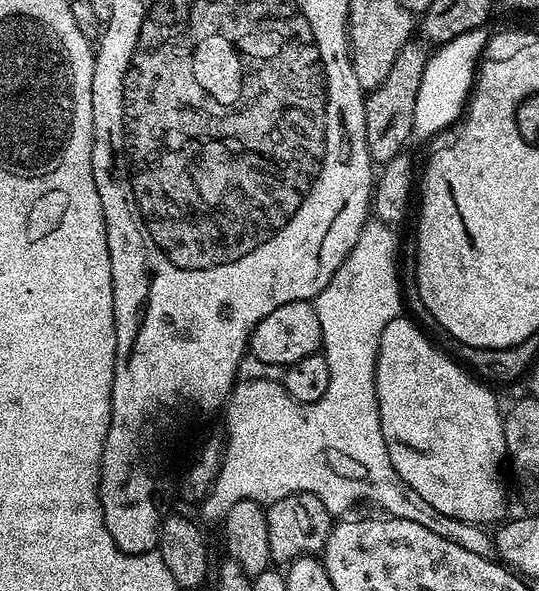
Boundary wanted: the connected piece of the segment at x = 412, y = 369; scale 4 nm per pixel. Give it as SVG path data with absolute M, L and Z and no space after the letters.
M405 319L387 322L383 338L379 338L375 366L379 418L383 438L387 442L387 454L391 454L391 466L395 466L399 478L403 478L403 482L407 482L407 486L411 486L419 498L435 506L439 514L447 514L447 518L459 518L459 522L496 525L507 516L505 480L501 477L501 464L503 468L507 460L503 408L497 405L492 387L466 371L456 359L453 361L439 349L433 348L432 342L411 321Z

